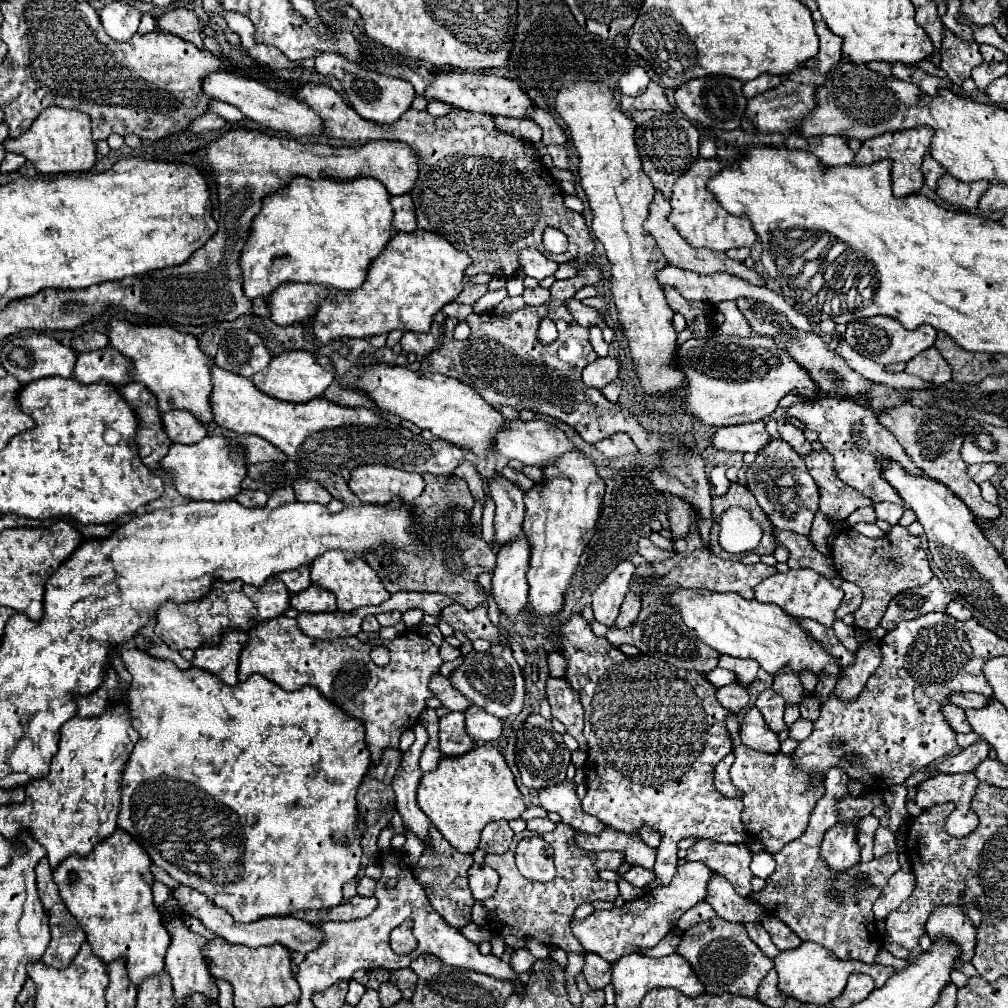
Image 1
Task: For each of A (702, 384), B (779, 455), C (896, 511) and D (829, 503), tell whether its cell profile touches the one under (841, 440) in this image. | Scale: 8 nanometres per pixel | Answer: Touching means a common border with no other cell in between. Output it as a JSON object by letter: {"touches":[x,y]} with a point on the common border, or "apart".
{"A":{"touches":[814,399]},"B":"apart","C":{"touches":[891,502]},"D":{"touches":[844,481]}}

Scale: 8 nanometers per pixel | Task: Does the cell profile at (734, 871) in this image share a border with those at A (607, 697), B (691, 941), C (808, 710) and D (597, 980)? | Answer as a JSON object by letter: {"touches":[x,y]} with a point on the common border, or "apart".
{"A":{"touches":[720,842]},"B":"apart","C":"apart","D":"apart"}

